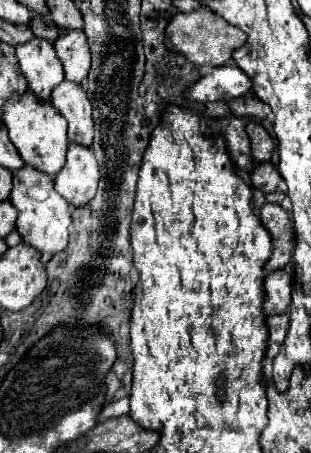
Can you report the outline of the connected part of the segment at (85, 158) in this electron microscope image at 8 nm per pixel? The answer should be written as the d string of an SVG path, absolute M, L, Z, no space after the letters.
M69 146L67 162L55 178L55 190L75 208L75 206L85 206L95 196L97 182L99 182L99 168L93 150L91 148L85 150L85 146Z

